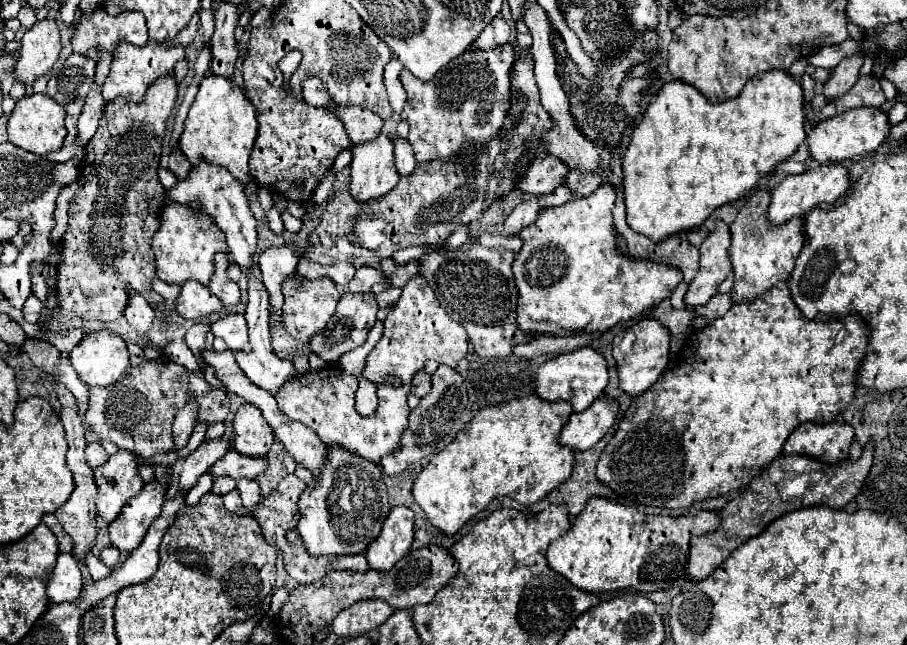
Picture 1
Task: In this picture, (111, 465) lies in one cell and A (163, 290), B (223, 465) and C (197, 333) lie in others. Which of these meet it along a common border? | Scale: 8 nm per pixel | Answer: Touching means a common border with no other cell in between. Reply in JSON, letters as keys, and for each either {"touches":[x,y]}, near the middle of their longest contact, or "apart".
{"A":"apart","B":"apart","C":"apart"}

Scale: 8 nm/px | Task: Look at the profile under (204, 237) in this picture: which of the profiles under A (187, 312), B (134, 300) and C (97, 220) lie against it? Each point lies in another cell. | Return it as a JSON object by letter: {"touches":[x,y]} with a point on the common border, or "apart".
{"A":{"touches":[196,281]},"B":"apart","C":{"touches":[151,241]}}

